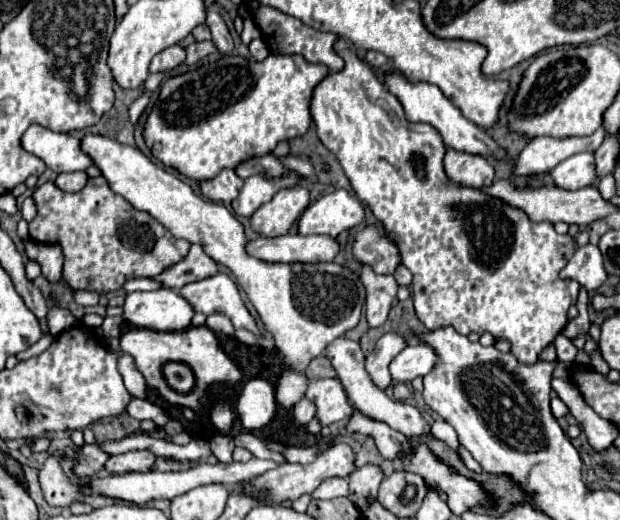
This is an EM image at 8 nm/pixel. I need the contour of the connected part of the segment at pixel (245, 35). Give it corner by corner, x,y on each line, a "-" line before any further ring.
248,17
246,21
244,21
244,31
242,31
242,43
250,43
252,39
256,39
256,37
262,37
262,33
260,33
260,29
258,29
258,25
254,23
254,19
252,17

